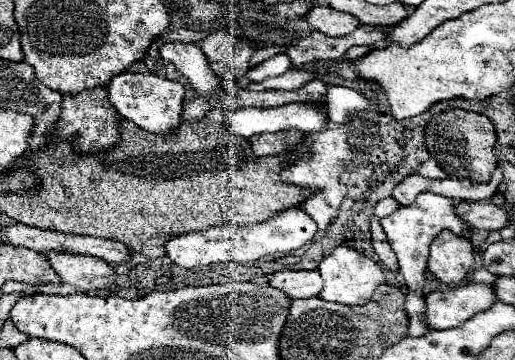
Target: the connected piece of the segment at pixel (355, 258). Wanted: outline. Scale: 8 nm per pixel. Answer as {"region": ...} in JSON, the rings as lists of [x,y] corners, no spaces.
{"region":[[[337,246],[327,258],[323,258],[319,264],[319,274],[323,276],[323,282],[325,282],[319,298],[329,300],[329,302],[339,302],[339,304],[363,306],[369,302],[369,298],[373,296],[377,286],[385,284],[385,274],[377,266],[377,262],[371,260],[369,256],[365,256],[363,252],[347,248],[347,246]]]}

